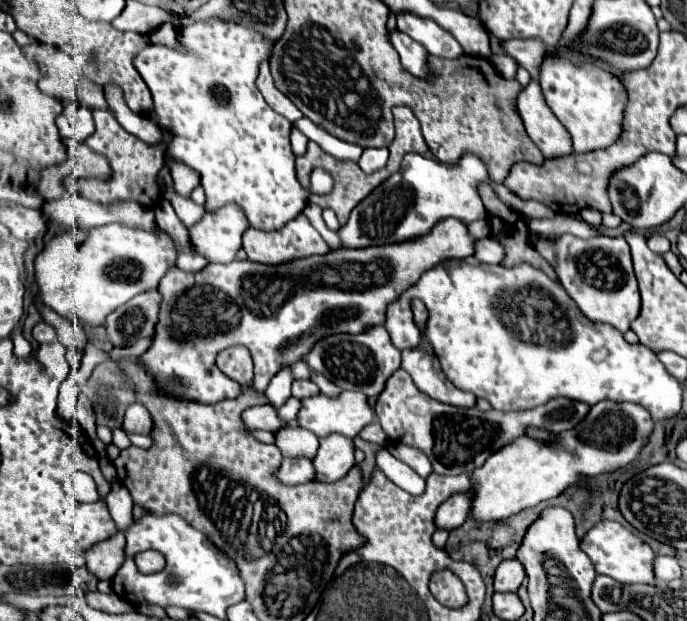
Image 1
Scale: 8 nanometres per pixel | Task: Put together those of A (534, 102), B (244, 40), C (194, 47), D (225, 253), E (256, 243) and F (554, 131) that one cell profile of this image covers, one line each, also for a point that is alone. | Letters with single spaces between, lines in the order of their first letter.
A F
B C
D
E

